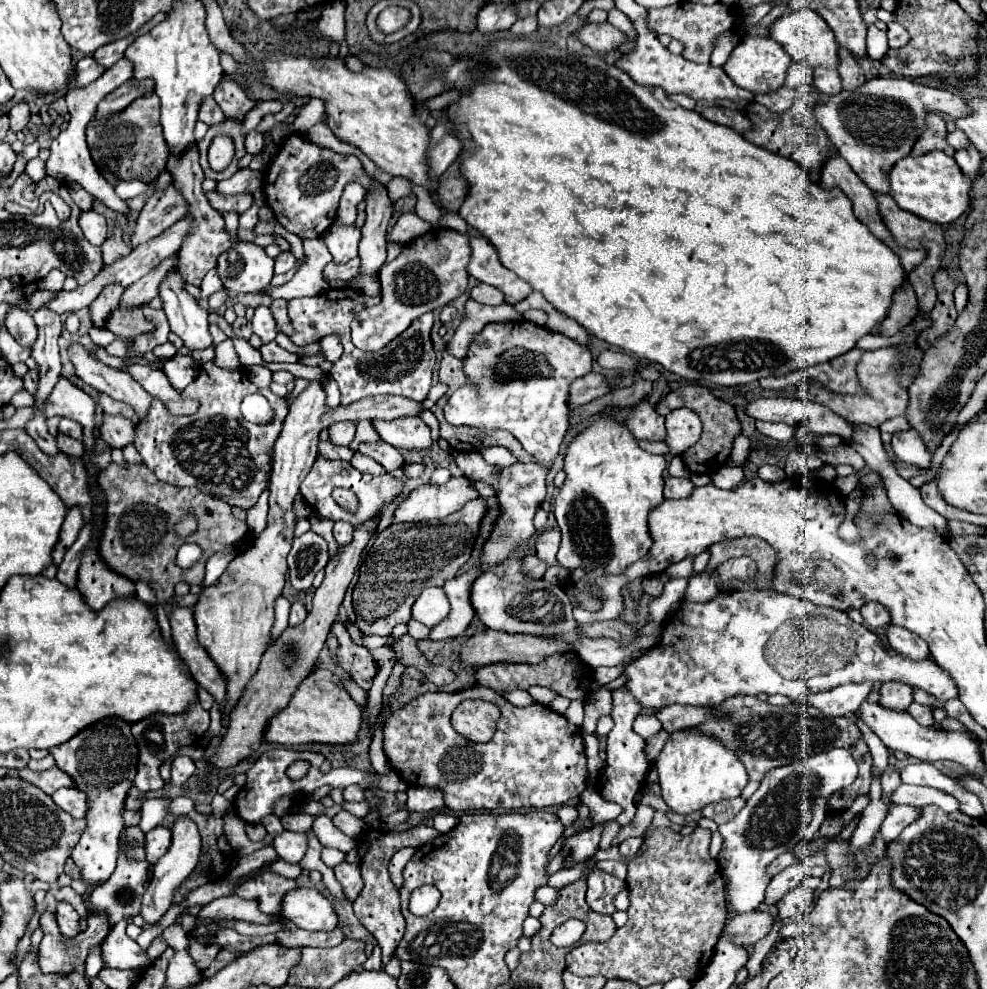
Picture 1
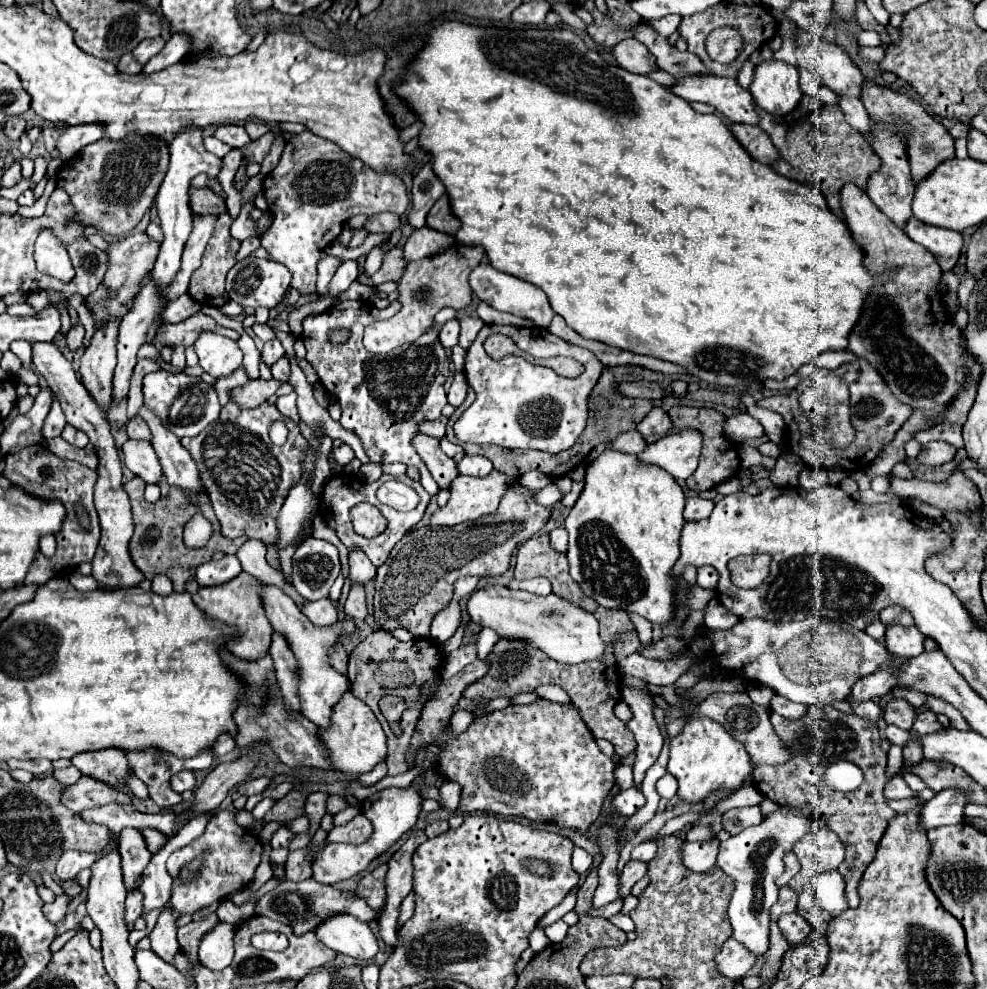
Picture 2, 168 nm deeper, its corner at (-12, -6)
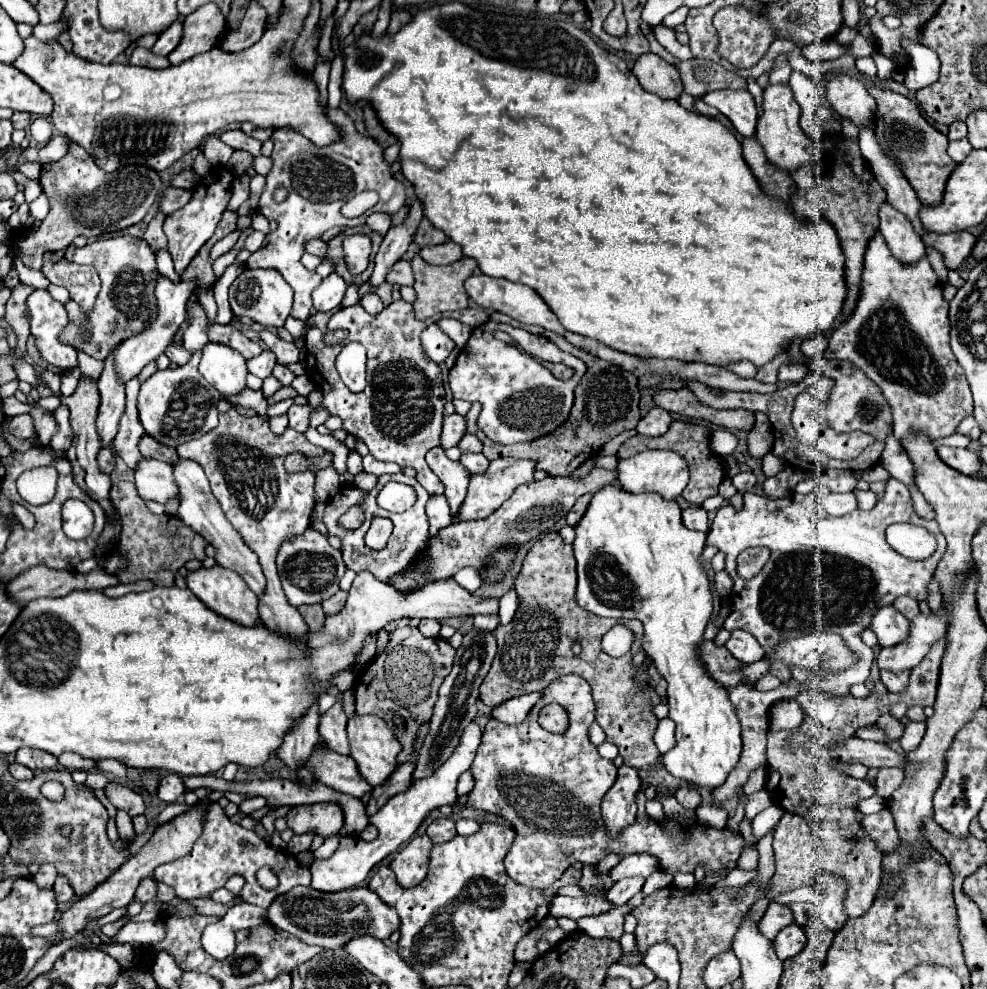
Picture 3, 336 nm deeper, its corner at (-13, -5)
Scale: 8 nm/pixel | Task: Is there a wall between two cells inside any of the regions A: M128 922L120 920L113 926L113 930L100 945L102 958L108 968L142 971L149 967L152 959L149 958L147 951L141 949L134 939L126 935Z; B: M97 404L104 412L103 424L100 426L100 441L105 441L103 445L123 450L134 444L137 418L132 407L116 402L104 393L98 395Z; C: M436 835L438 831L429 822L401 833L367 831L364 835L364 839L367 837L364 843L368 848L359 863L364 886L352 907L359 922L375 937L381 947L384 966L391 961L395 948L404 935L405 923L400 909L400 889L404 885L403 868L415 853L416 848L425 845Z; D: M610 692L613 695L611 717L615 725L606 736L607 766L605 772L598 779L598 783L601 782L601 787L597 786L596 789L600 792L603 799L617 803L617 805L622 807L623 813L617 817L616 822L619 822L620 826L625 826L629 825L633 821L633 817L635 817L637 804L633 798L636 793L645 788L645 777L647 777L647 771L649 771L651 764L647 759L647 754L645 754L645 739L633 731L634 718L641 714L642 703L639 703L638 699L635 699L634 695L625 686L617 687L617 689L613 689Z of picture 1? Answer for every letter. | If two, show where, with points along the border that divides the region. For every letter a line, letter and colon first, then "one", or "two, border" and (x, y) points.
A: one
B: two, border (104, 414), (113, 416), (115, 414), (122, 414), (136, 423)
C: two, border (415, 848), (405, 846), (388, 861), (387, 871), (390, 881), (399, 890)
D: one

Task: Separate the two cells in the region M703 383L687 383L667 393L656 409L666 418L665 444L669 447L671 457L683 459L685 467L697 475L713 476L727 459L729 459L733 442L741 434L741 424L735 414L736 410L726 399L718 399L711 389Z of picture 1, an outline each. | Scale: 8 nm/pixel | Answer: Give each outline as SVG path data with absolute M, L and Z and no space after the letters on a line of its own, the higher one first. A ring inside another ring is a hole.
M685 382L681 388L667 393L667 395L656 404L656 409L659 409L663 418L666 418L666 415L670 414L670 411L682 408L691 409L691 411L694 411L696 415L698 415L698 419L701 420L702 424L701 437L699 441L689 447L680 458L683 459L685 467L687 467L691 473L713 476L714 473L717 473L717 471L725 465L727 459L729 459L732 453L733 442L738 438L739 434L741 434L742 427L740 421L737 420L735 407L729 404L726 399L718 399L718 397L712 394L709 387L708 391L705 387L707 387L707 385L703 383Z
M675 409L666 415L665 444L671 457L679 457L699 441L702 434L701 420L691 409Z

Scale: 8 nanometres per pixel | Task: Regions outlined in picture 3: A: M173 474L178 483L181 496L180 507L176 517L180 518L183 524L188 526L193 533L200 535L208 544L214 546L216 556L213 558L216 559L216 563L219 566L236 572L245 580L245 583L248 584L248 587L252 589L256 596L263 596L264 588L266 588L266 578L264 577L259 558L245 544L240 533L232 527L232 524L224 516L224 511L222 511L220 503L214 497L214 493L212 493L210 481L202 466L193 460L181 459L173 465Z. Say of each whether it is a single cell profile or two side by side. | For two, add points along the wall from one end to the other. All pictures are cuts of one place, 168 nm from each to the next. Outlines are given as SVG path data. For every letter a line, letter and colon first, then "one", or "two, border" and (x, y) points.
A: one

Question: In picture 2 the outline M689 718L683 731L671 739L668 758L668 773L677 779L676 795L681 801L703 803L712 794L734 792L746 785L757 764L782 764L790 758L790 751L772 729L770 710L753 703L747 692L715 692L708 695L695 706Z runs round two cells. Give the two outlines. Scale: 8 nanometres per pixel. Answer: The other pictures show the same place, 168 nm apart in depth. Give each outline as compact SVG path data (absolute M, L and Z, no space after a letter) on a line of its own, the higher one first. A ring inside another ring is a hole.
M715 692L708 695L704 701L699 702L689 716L705 717L720 723L731 737L743 744L749 753L753 766L757 764L782 764L790 758L790 751L772 729L770 710L753 703L747 692Z
M692 717L679 735L671 739L668 773L678 782L678 795L687 803L703 803L718 792L734 792L746 785L754 766L743 744L735 740L720 723L705 717Z

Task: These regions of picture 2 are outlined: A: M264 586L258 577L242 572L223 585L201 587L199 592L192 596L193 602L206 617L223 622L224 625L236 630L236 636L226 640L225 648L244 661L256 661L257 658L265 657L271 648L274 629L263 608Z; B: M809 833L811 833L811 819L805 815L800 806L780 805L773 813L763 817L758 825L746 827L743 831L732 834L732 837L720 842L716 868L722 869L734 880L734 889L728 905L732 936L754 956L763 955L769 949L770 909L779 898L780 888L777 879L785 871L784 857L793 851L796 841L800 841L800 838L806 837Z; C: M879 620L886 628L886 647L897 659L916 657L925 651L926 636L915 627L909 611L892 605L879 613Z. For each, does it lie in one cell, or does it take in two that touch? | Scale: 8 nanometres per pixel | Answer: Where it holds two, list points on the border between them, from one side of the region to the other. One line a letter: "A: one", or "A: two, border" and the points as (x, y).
A: one
B: one
C: two, border (913, 625), (897, 623), (885, 627)

